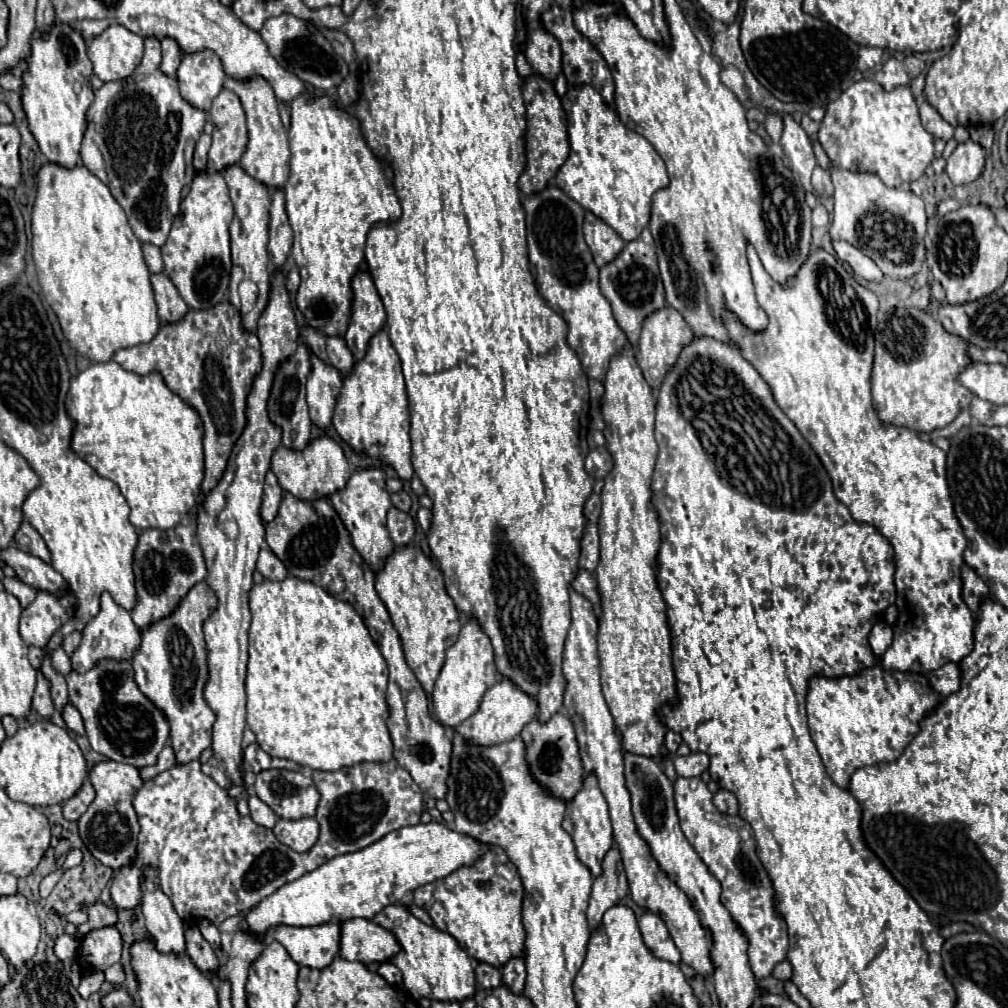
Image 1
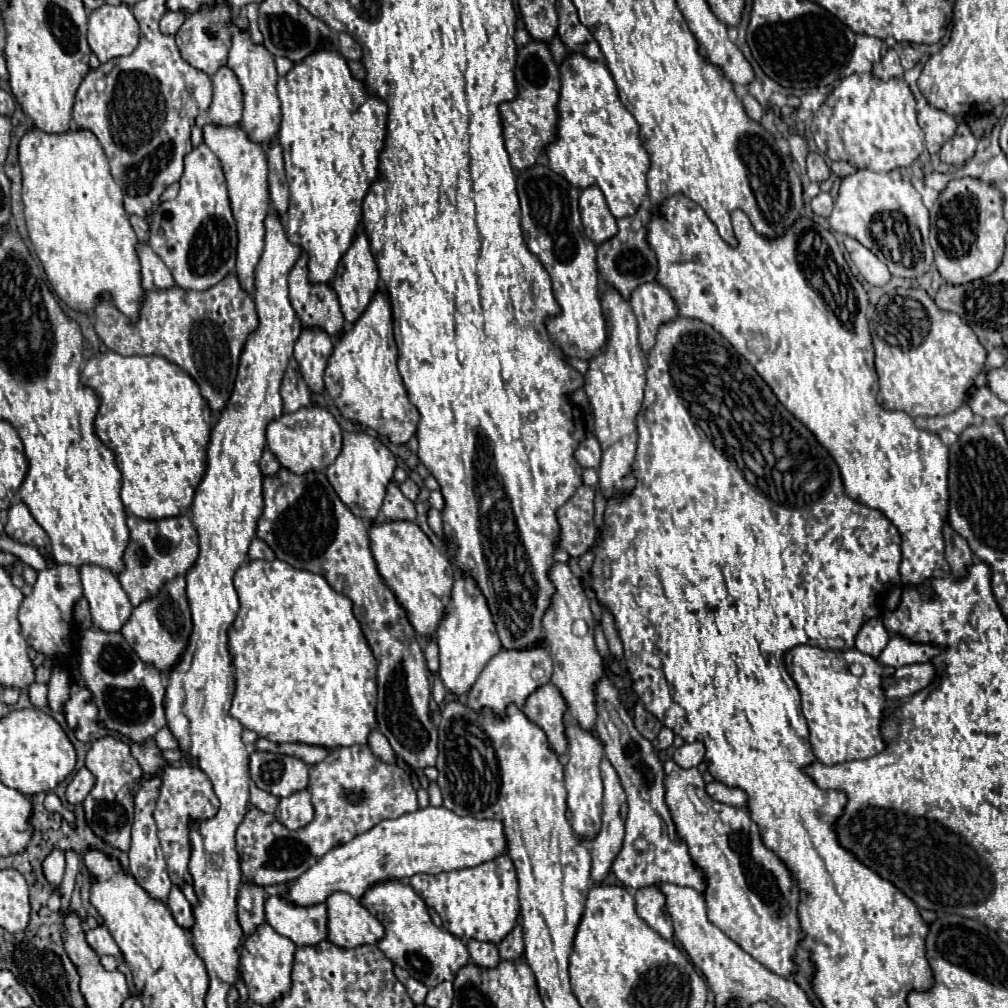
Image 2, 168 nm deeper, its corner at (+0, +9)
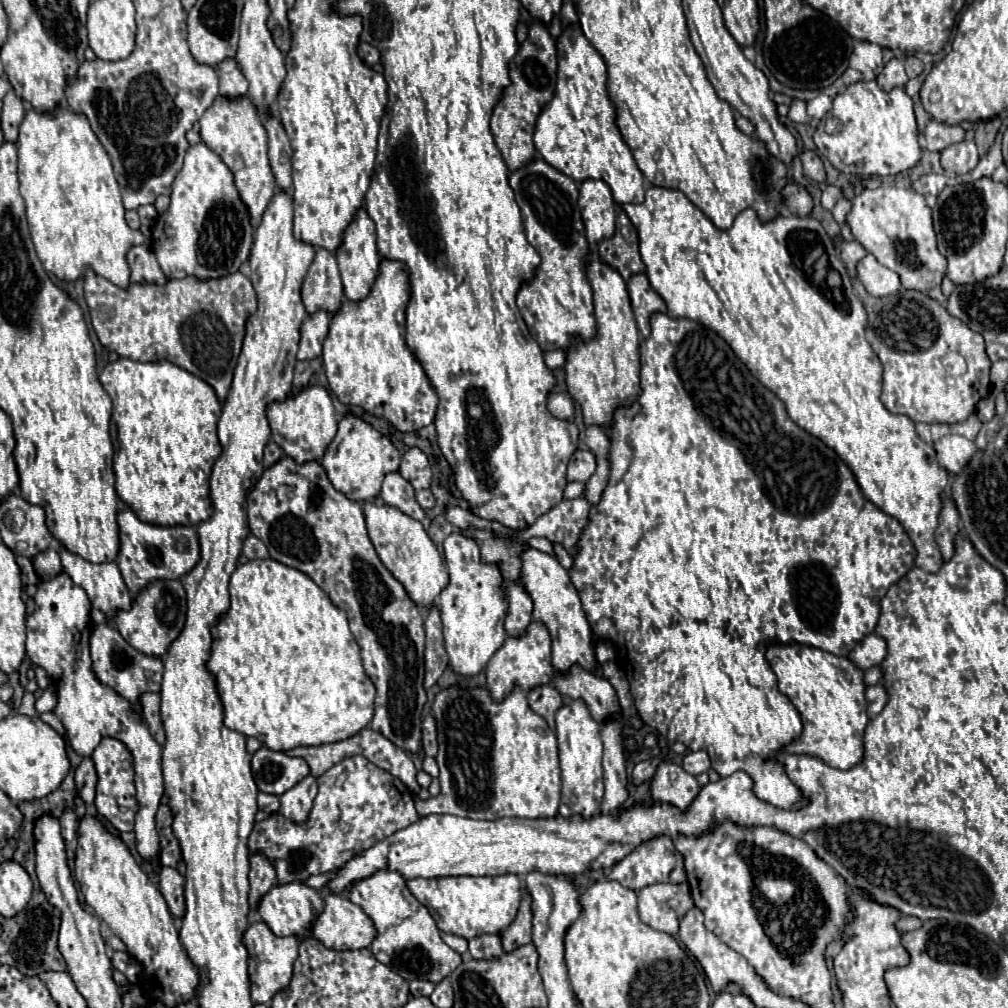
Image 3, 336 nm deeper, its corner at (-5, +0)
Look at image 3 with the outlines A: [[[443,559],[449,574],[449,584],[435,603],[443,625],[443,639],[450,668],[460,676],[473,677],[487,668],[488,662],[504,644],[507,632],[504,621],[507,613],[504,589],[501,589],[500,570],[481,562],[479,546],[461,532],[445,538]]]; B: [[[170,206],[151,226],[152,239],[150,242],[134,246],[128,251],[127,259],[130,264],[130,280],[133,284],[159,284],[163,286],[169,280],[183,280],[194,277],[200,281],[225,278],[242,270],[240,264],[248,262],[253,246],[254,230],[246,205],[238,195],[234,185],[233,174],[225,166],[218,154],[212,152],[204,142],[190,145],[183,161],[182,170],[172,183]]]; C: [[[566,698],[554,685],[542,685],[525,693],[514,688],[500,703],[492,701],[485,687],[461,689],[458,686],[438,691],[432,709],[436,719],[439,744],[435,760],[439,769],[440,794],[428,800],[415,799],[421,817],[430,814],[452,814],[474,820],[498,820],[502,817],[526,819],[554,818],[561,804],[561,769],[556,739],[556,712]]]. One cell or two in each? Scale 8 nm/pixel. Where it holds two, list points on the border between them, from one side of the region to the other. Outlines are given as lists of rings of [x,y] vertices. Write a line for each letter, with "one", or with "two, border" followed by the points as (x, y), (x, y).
A: one
B: two, border (150, 242), (149, 244), (159, 268), (168, 278)
C: two, border (527, 693), (526, 699), (529, 706), (554, 731)

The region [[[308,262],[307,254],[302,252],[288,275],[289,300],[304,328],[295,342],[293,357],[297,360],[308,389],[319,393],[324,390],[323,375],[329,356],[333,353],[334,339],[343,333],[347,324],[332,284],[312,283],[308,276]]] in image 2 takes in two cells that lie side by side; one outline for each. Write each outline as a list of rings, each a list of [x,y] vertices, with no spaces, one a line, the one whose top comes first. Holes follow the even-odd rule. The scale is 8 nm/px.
[[[305,252],[295,262],[294,267],[288,275],[288,291],[291,306],[299,316],[303,328],[320,327],[333,339],[336,339],[343,333],[347,327],[343,313],[341,313],[340,303],[336,291],[332,284],[312,283],[308,273],[308,256]]]
[[[320,327],[304,328],[294,345],[294,358],[303,374],[308,389],[319,393],[324,390],[323,375],[329,356],[333,353],[334,339]]]

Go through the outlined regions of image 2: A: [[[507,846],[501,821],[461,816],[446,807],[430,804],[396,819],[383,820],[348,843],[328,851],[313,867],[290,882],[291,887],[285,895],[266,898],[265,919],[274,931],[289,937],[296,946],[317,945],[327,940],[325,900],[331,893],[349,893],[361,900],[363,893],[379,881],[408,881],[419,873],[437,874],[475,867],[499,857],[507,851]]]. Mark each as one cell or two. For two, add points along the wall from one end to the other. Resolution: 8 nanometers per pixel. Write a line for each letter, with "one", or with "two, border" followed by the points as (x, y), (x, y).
A: two, border (283, 895), (291, 902), (302, 906), (324, 902)

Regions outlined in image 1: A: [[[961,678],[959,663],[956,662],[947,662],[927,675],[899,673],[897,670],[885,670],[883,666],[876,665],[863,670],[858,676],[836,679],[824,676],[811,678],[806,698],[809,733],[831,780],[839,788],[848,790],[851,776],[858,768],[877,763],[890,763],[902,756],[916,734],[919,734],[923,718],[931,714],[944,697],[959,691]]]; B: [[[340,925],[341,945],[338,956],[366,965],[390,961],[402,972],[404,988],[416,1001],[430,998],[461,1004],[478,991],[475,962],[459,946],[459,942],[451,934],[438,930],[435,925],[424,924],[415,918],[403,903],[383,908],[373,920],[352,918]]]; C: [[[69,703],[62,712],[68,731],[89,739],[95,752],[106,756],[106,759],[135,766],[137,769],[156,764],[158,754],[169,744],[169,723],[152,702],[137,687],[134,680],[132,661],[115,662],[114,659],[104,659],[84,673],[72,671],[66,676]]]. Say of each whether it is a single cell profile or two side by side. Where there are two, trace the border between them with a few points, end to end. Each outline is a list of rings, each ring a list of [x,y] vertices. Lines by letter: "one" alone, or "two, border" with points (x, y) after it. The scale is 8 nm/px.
A: two, border (926, 675), (926, 680), (943, 697)
B: two, border (372, 921), (388, 929), (398, 941), (399, 950), (389, 960)
C: two, border (69, 703), (79, 713), (86, 736)

